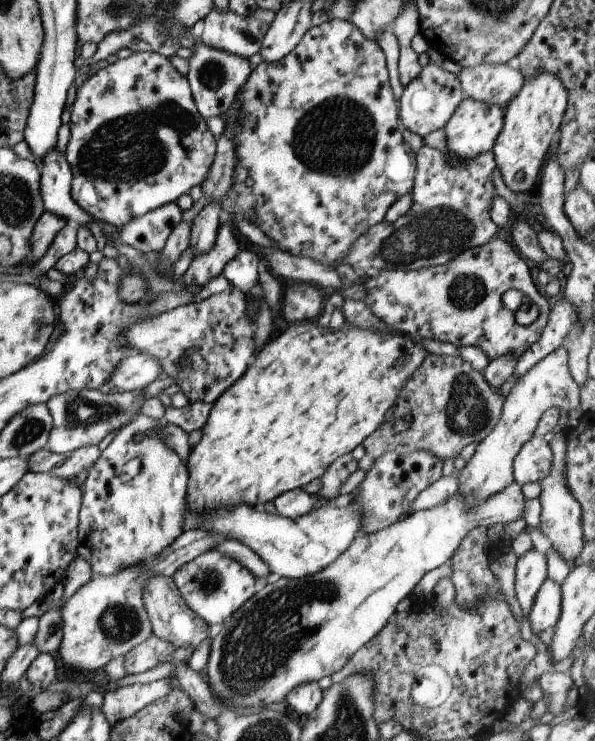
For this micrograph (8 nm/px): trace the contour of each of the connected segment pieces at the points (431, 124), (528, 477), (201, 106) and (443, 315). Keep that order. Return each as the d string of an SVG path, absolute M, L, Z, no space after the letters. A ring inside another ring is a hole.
M429 48L426 52L427 56L429 56L429 64L422 67L417 78L413 78L411 82L408 82L403 87L398 101L398 116L399 120L401 120L401 128L417 134L420 138L427 136L433 130L443 128L459 102L464 98L457 77L445 72L440 67L444 57L439 52Z
M532 436L521 446L513 459L513 478L518 485L541 482L549 470L553 456L543 437Z
M200 39L196 40L191 51L192 55L188 58L188 72L185 78L197 112L204 119L211 118L211 116L225 116L251 72L248 60L229 54L229 52L223 52L223 50L207 48L201 44Z
M496 236L483 246L464 250L457 258L443 264L443 266L430 266L419 270L370 272L370 277L362 285L363 290L365 290L362 301L377 318L383 320L387 326L393 327L393 330L410 335L412 338L431 338L453 344L456 347L476 345L483 350L483 354L487 354L489 361L503 356L505 352L519 356L536 342L548 320L547 297L541 296L535 288L535 283L533 283L533 278L529 274L529 268L527 268L524 259L516 249L511 248L509 243ZM510 287L517 288L523 294L524 299L537 306L539 316L533 324L519 326L515 322L513 313L504 308L501 296Z

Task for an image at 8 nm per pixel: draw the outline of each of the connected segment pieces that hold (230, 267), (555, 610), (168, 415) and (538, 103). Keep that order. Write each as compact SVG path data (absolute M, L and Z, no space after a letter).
M239 250L231 259L231 262L223 267L222 274L228 283L237 290L247 292L251 290L257 281L257 254L249 250Z
M545 578L531 602L528 621L533 634L545 632L553 626L560 615L560 585L551 578Z
M188 402L181 408L169 407L164 409L163 420L181 428L185 434L200 429L208 420L211 405L203 402Z
M537 72L535 78L523 79L523 88L503 108L503 126L491 152L501 182L514 193L531 191L541 174L549 154L551 141L558 134L566 109L567 92L563 84L547 72Z

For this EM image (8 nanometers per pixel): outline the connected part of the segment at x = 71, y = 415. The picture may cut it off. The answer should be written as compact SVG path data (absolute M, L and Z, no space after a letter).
M83 388L55 394L45 406L51 415L51 430L44 449L53 454L67 454L81 446L93 446L107 434L118 431L137 415L143 404L142 390L119 391L114 394Z

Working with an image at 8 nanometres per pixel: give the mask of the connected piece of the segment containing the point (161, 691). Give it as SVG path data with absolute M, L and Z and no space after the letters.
M169 677L145 684L130 684L121 686L114 691L103 694L99 712L107 720L107 724L116 725L139 712L143 706L165 698L171 692Z

